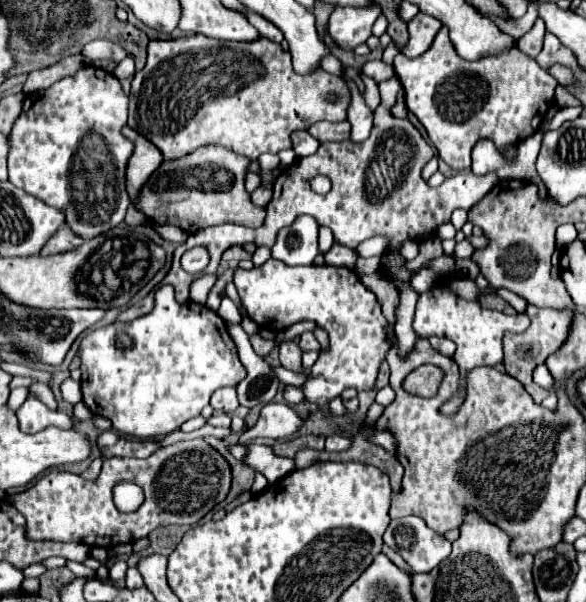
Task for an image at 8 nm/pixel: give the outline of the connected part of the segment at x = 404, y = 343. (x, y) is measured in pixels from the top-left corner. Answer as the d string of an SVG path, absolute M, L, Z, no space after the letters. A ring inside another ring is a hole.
M397 75L385 79L379 83L381 91L381 103L373 113L373 129L369 139L363 143L327 142L322 143L317 149L317 153L309 157L299 157L293 167L289 167L281 175L281 193L279 193L279 179L273 185L273 197L267 203L265 211L265 223L257 229L247 229L235 223L225 223L225 225L215 225L215 227L205 227L193 235L187 237L183 245L179 245L173 253L173 263L161 285L169 283L175 287L175 297L177 301L185 303L189 299L189 287L195 279L207 273L215 273L217 265L221 261L221 253L231 247L231 245L245 245L245 243L255 243L255 245L267 245L271 247L275 243L275 235L281 227L291 225L293 219L301 213L307 213L317 219L319 225L325 225L333 231L339 243L355 249L361 241L371 239L373 235L381 235L389 241L385 251L381 253L381 265L379 273L387 273L389 279L393 281L397 293L399 293L399 303L395 307L395 337L399 345L401 357L407 357L409 351L413 351L413 345L417 343L417 333L413 333L413 309L417 303L417 291L411 285L411 271L405 267L405 257L399 255L399 247L405 241L423 241L429 235L435 235L439 225L447 223L451 217L453 209L469 209L473 207L485 193L491 191L491 187L499 181L497 175L483 175L477 177L471 171L463 171L455 177L445 179L445 185L439 187L429 187L427 181L421 177L421 169L425 167L427 161L431 161L433 151L423 139L423 135L417 131L417 127L409 119L399 119L391 113L391 107L395 105L397 91L401 89L401 81L397 81ZM345 165L347 171L339 171L339 167ZM313 175L327 175L333 183L331 191L327 195L317 195L311 191L309 181ZM203 245L207 247L211 261L207 269L199 275L189 275L181 269L179 259L181 255L195 247Z

